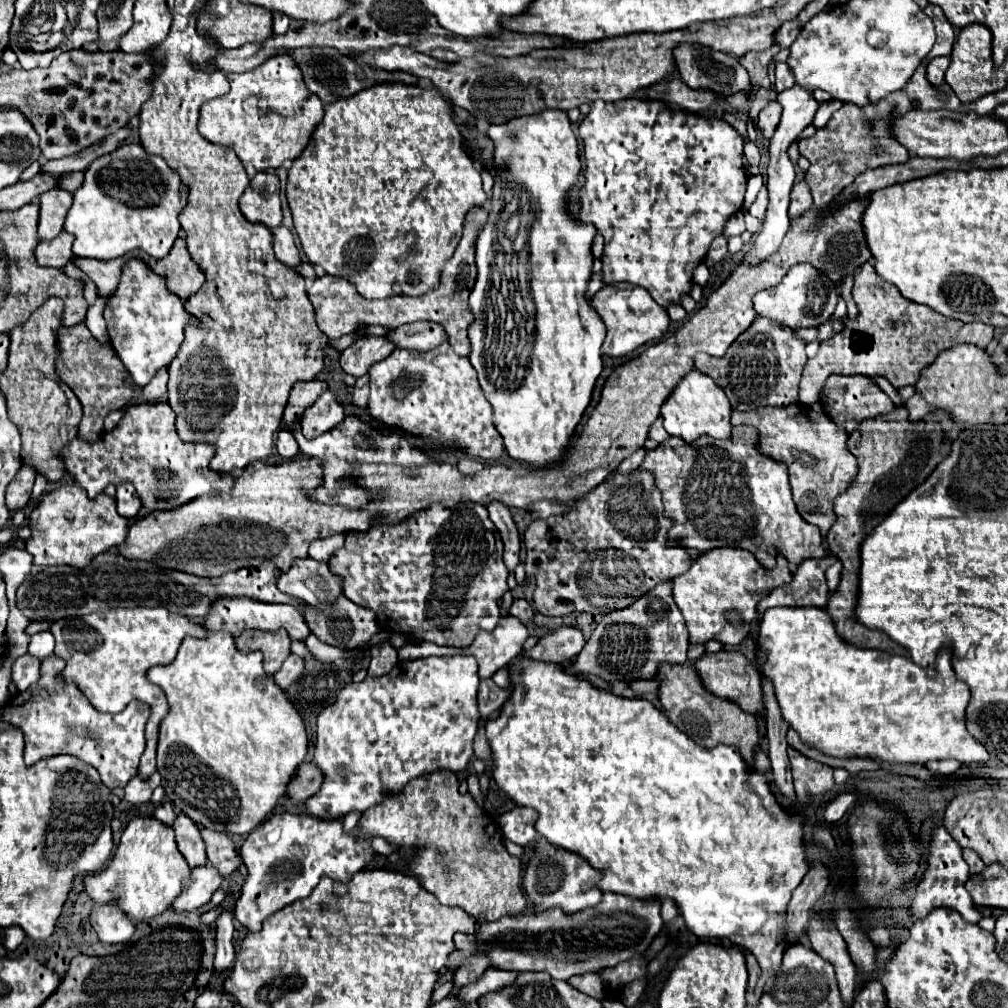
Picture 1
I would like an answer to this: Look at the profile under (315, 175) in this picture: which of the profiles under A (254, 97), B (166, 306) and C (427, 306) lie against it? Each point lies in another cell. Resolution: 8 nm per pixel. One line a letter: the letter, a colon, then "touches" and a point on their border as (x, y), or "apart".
A: touches (310, 137)
B: apart
C: touches (463, 229)

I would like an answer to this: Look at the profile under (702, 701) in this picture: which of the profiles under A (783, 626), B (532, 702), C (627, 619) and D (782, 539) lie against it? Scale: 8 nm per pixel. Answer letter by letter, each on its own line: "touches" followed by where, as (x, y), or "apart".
A: apart
B: touches (735, 746)
C: touches (667, 662)
D: apart

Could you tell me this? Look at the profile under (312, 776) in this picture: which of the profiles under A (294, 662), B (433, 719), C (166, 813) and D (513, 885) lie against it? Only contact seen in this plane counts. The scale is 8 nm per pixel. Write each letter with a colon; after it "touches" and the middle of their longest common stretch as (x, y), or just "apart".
A: apart
B: touches (323, 779)
C: apart
D: apart

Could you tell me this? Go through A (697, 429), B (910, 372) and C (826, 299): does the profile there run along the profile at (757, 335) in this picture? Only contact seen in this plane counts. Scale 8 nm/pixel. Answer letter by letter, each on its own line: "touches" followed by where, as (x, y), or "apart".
A: touches (717, 384)
B: touches (799, 381)
C: touches (777, 321)

